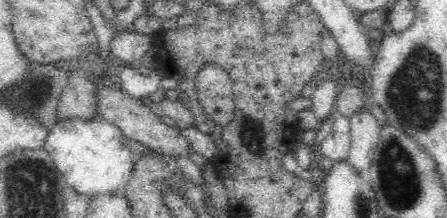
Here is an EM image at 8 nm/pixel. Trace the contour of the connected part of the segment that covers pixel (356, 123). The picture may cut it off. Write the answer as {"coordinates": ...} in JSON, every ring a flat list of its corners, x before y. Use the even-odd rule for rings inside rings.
{"coordinates":[[364,107,350,117,350,130,351,143,347,161,364,174,373,159,380,125,372,111]]}

